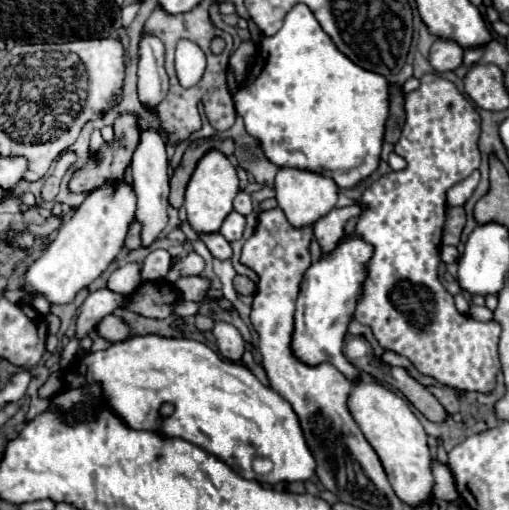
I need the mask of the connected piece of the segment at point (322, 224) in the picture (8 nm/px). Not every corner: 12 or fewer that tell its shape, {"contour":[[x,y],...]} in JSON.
{"contour":[[335,207],[313,225],[323,255],[335,249],[355,207]]}

